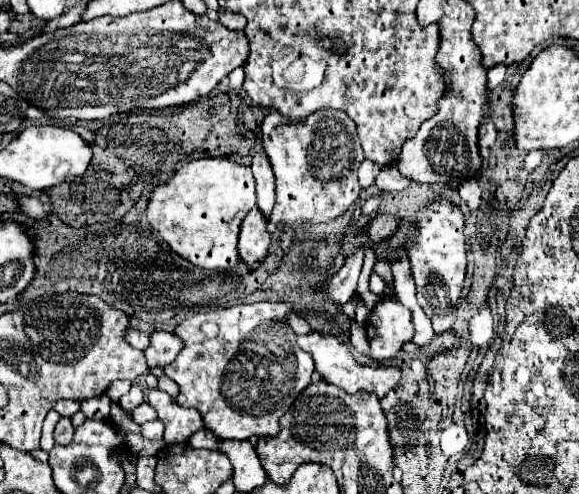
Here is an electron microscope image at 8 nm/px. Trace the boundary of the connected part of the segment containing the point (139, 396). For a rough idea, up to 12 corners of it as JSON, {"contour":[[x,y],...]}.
{"contour":[[132,383],[130,393],[120,397],[126,411],[144,403],[144,391]]}

